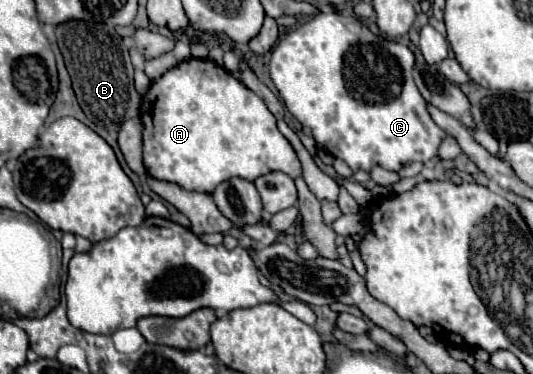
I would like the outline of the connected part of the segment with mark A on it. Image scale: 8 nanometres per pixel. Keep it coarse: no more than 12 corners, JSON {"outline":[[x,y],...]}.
{"outline":[[189,57],[141,101],[147,173],[213,193],[301,163],[263,99]]}

